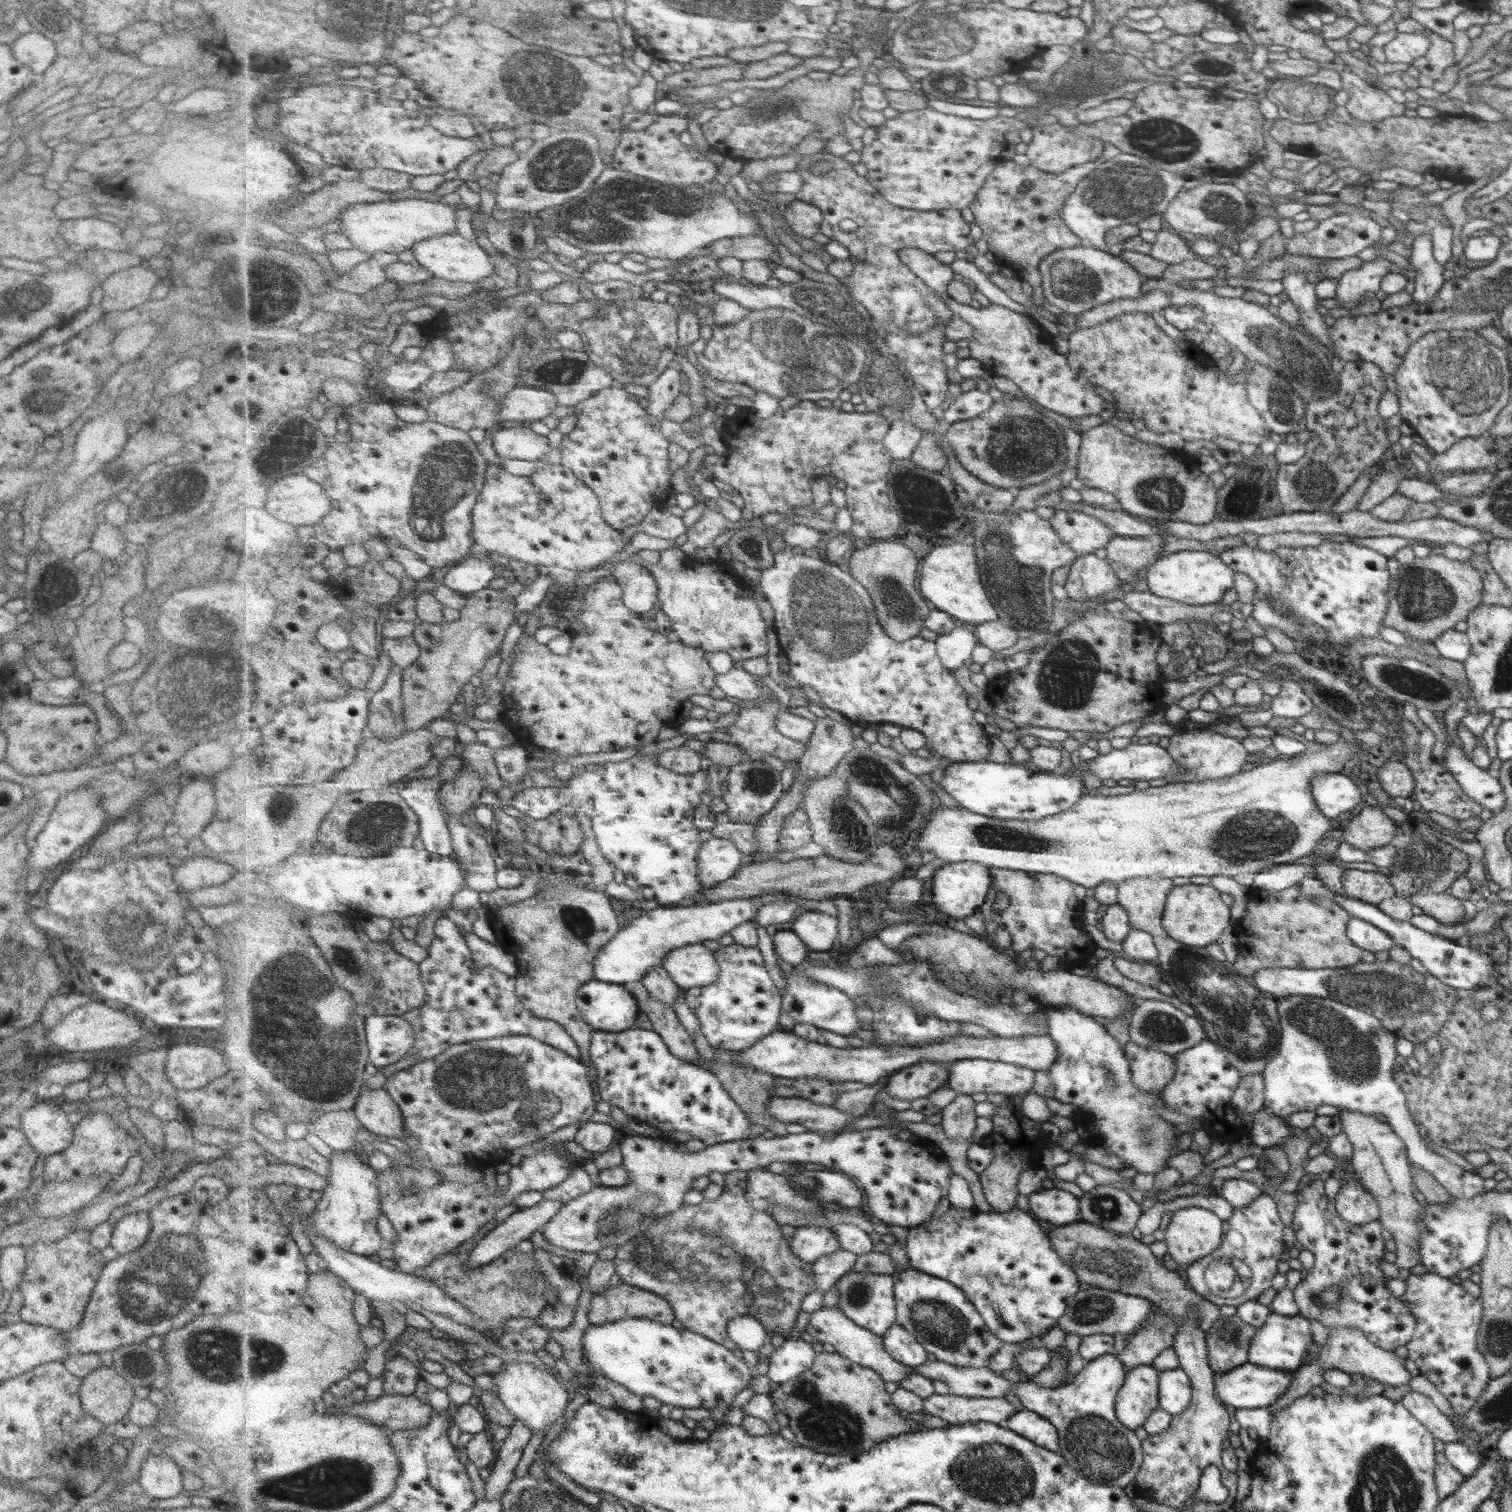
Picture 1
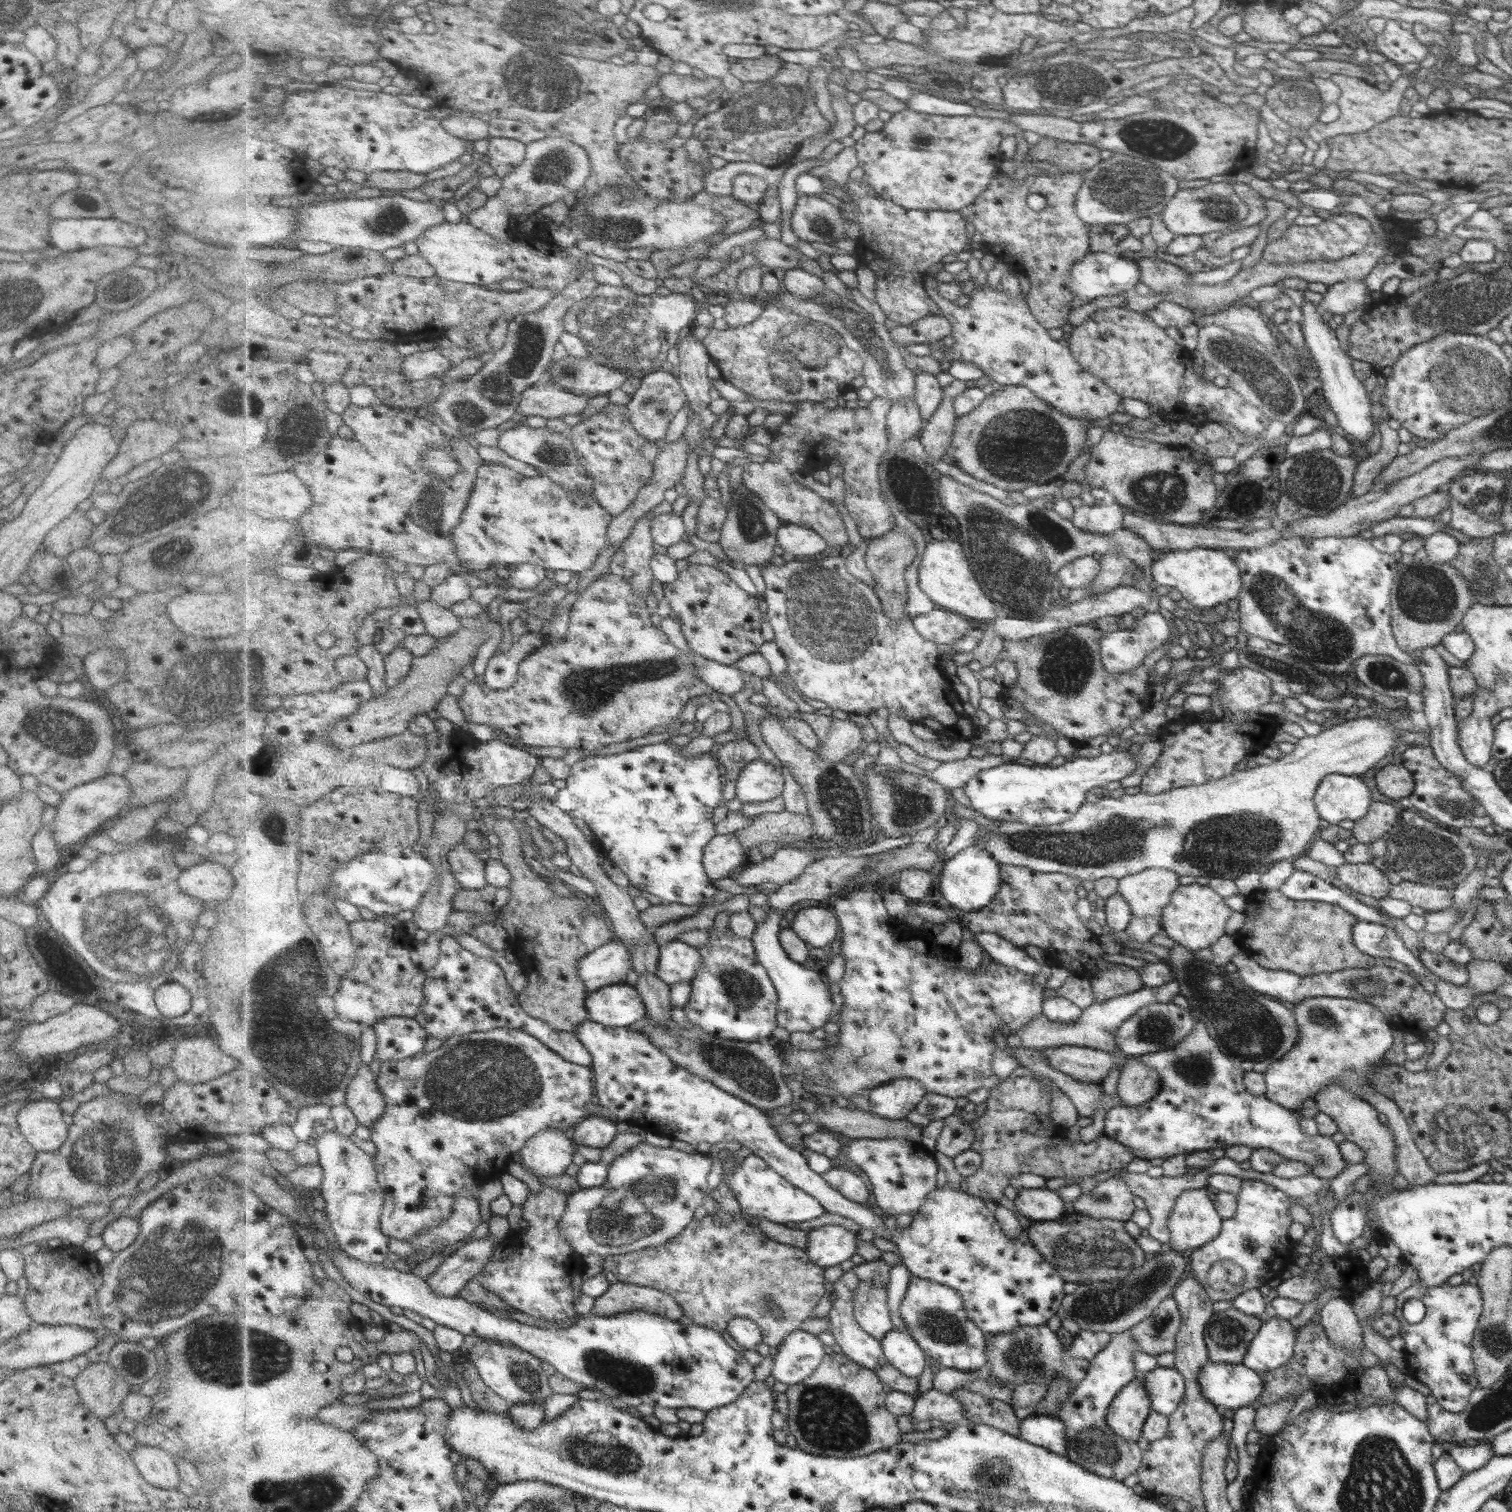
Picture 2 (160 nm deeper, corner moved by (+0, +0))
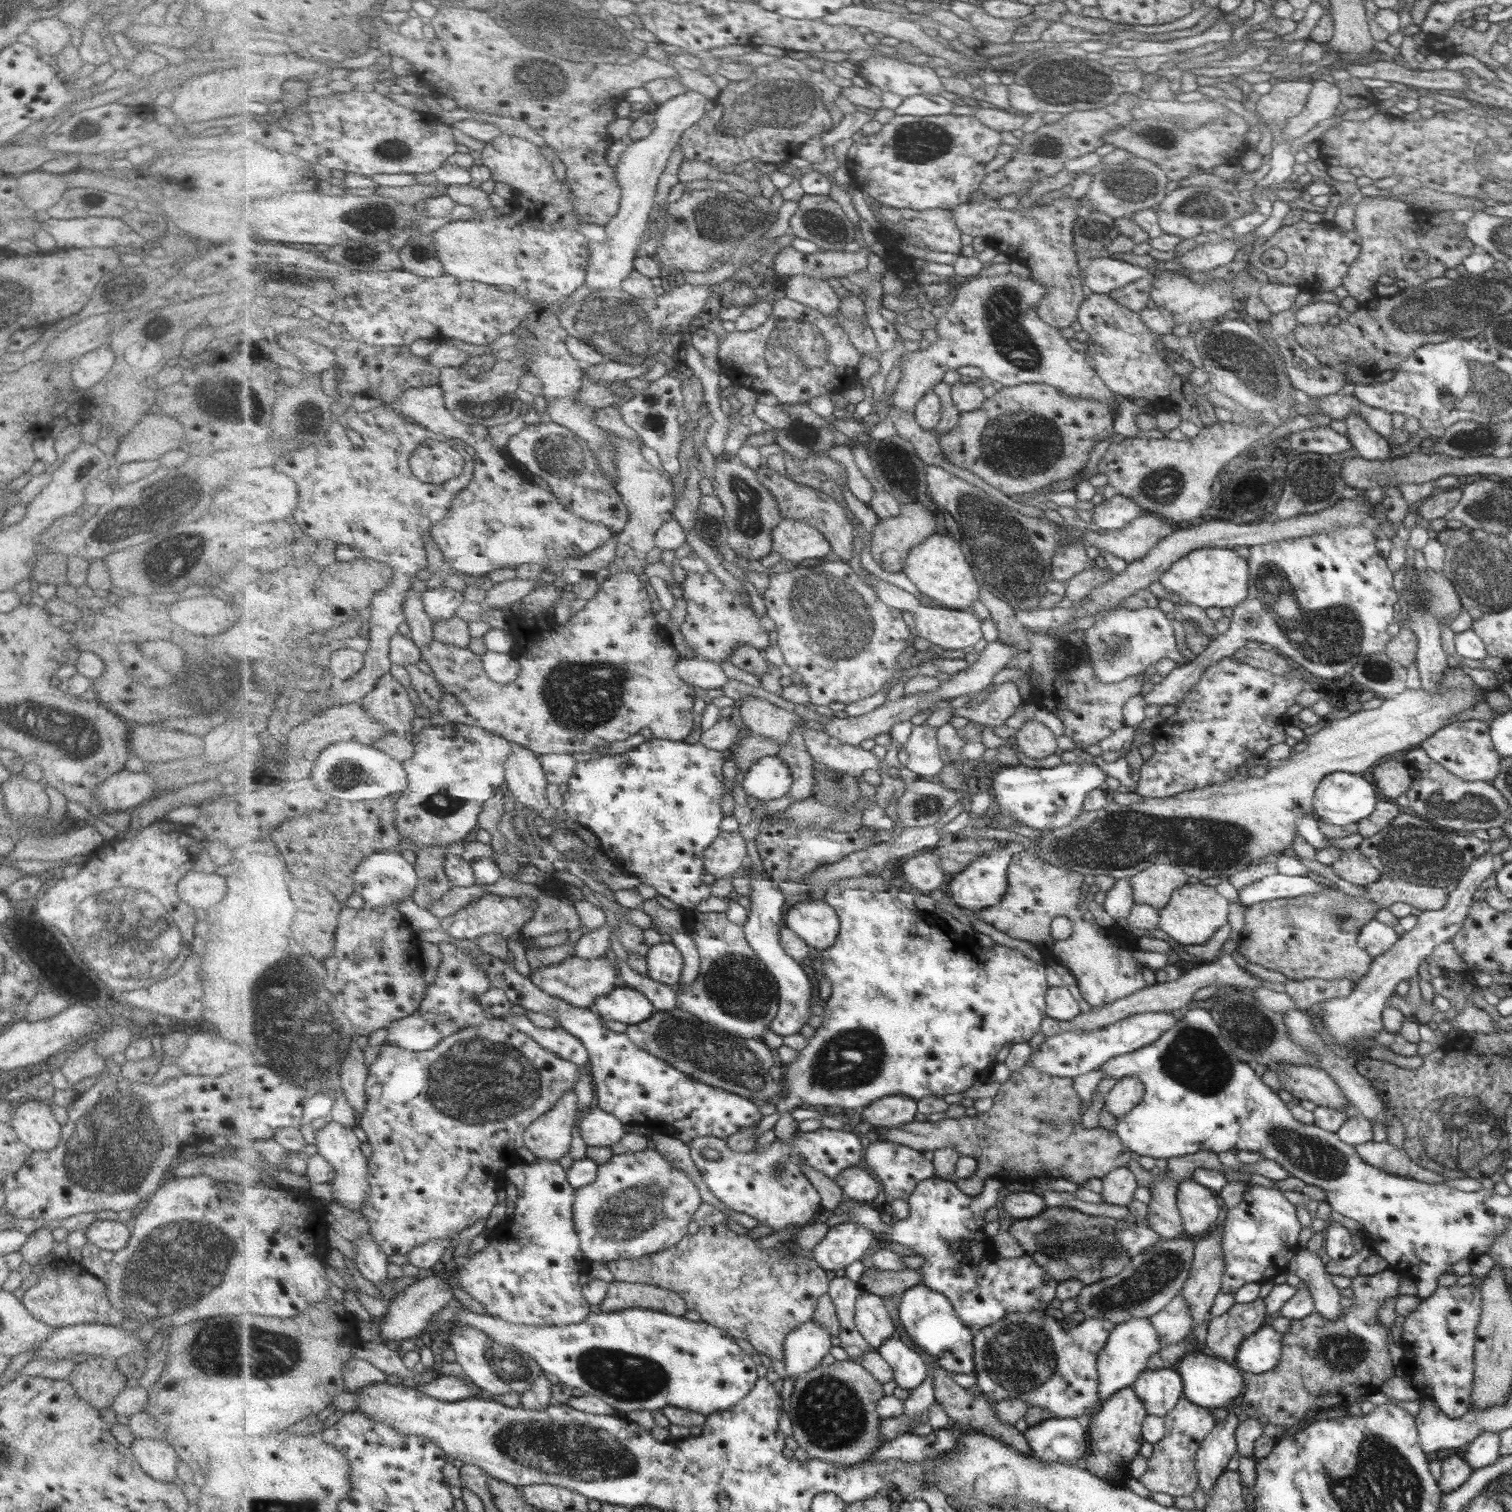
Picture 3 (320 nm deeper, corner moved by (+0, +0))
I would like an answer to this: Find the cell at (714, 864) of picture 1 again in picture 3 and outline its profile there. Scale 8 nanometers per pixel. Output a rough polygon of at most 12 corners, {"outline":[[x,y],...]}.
{"outline":[[724,831],[705,852],[716,878],[740,875],[749,863],[748,841]]}

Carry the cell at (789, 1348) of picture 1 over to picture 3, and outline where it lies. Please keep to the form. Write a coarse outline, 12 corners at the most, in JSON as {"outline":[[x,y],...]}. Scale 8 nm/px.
{"outline":[[814,1320],[786,1339],[787,1377],[817,1369],[834,1333]]}

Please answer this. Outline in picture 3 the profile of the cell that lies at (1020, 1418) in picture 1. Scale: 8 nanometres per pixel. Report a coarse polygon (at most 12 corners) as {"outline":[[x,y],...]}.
{"outline":[[1051,1417],[1025,1434],[1044,1463],[1088,1456],[1089,1417]]}

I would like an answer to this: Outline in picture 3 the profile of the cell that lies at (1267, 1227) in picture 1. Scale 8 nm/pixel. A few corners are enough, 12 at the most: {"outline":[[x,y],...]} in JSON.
{"outline":[[1249,1183],[1227,1210],[1221,1292],[1288,1272],[1302,1230],[1278,1192]]}

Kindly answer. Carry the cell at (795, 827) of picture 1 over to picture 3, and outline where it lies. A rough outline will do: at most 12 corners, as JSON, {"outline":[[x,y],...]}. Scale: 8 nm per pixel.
{"outline":[[800,723],[777,754],[794,771],[797,801],[815,791],[817,760]]}

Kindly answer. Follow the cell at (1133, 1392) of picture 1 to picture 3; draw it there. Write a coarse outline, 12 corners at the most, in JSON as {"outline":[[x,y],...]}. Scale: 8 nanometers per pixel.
{"outline":[[1120,1389],[1089,1416],[1083,1468],[1124,1486],[1145,1403]]}

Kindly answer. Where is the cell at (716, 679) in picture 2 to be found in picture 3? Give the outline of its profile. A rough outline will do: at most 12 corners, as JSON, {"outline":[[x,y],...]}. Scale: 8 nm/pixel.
{"outline":[[682,659],[677,671],[699,690],[722,689],[729,680],[720,663]]}

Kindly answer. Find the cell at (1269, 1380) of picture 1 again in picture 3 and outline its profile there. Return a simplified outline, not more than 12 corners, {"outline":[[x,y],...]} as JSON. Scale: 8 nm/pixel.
{"outline":[[1186,1353],[1174,1369],[1184,1397],[1226,1408],[1245,1374],[1205,1353]]}

